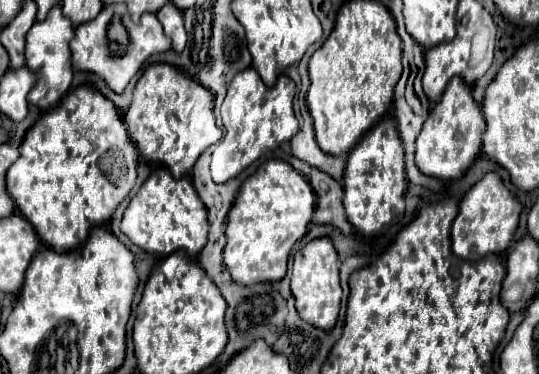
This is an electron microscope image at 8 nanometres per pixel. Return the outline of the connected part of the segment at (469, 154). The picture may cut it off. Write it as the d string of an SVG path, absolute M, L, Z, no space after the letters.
M451 79L441 101L433 105L415 147L417 169L435 179L461 179L481 151L481 135L485 131L485 119L481 105L475 103L471 87L463 79Z

